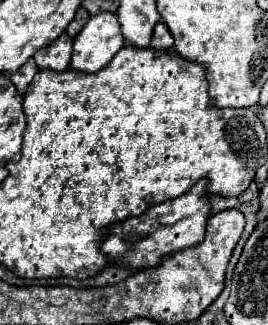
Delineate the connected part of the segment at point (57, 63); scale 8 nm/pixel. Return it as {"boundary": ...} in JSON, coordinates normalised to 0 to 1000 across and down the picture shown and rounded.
{"boundary":[[[235,98],[205,129],[190,129],[190,142],[168,142],[160,154],[146,154],[146,166],[131,166],[131,191],[153,215],[190,209],[228,222],[250,215],[265,166],[272,166],[272,117],[250,98]]]}

